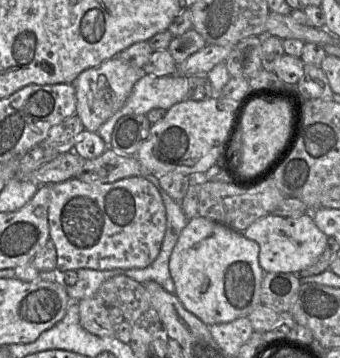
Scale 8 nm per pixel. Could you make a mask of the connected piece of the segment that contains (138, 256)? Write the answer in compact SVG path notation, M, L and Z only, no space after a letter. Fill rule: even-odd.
M144 176L103 184L70 178L49 185L49 236L57 252L57 269L145 268L157 258L166 231L166 210L157 188Z

